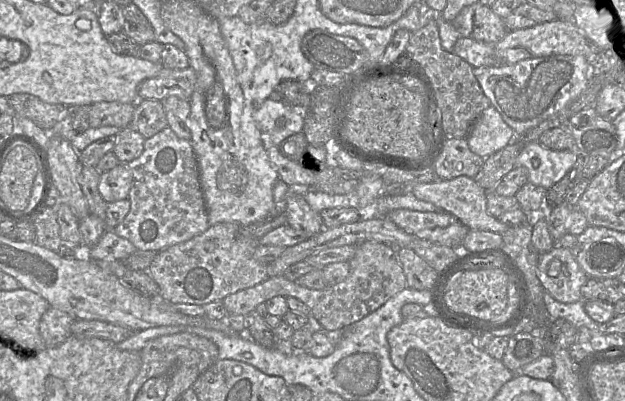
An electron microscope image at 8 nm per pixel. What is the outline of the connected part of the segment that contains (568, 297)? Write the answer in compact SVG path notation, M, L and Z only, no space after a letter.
M556 247L539 255L537 276L544 290L562 303L582 300L581 287L588 280L571 249Z

